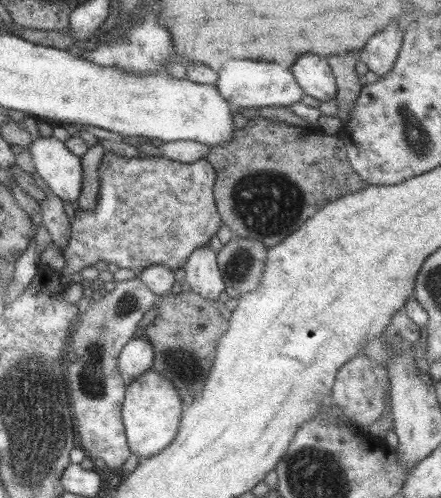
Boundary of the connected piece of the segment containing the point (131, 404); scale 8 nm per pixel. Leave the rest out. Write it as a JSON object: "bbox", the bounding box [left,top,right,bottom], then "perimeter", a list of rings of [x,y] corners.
{"bbox":[121,370,183,460],"perimeter":[[[146,370],[125,386],[121,420],[130,453],[141,460],[164,449],[176,435],[181,420],[183,404],[174,386],[154,370]]]}

